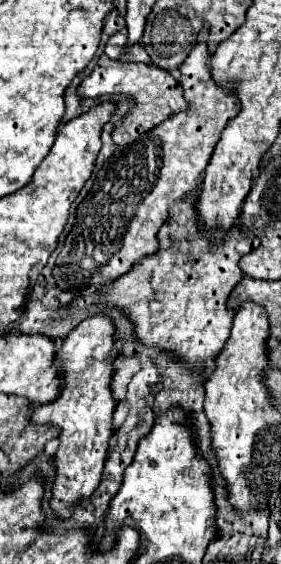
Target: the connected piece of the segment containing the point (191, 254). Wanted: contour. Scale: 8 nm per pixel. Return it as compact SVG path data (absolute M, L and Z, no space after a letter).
M196 191L188 195L188 199L180 199L180 203L172 203L170 219L166 219L158 233L160 251L156 255L140 259L132 271L116 279L104 293L80 297L76 307L84 309L98 301L118 305L134 323L140 343L168 349L180 359L198 365L214 363L230 335L234 313L228 311L228 299L232 287L244 277L238 261L252 251L260 239L256 239L256 235L240 235L240 231L232 227L216 247L208 247L208 239L204 239L200 227L196 227L196 207L192 207L192 203L196 203Z

